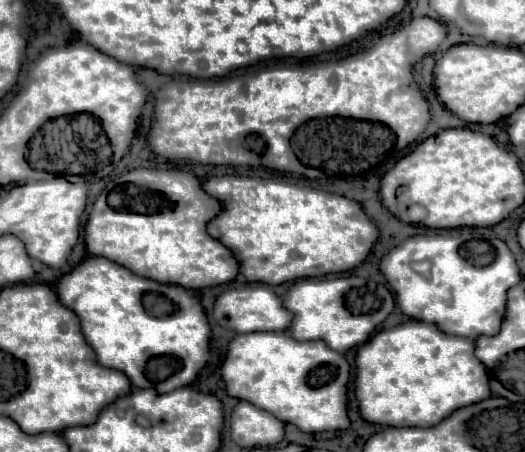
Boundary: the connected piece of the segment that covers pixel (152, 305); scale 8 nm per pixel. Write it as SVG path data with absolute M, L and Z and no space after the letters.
M87 257L73 271L65 273L55 285L59 301L69 309L75 309L75 315L81 319L83 335L87 343L95 349L101 365L109 369L119 369L127 373L133 387L139 389L157 389L157 393L169 393L177 387L189 385L201 367L209 359L209 321L197 297L179 285L163 285L153 279L139 277L129 269L105 259L105 257Z

